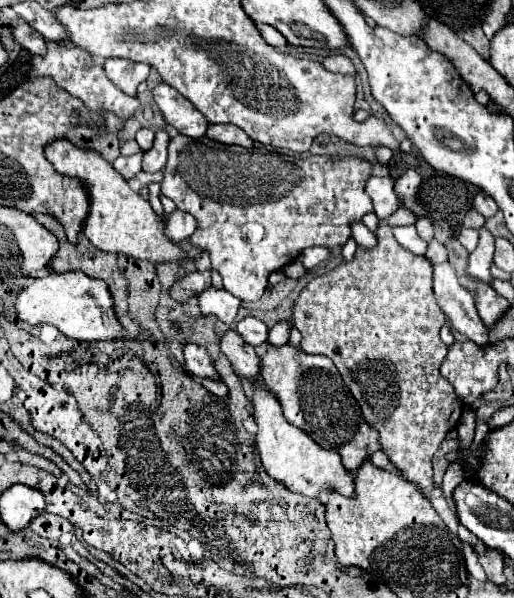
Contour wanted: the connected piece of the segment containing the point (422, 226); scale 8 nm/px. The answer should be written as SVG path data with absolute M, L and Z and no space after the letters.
M420 217L420 219L416 221L416 231L418 231L418 235L420 235L424 241L432 241L432 239L434 239L434 225L432 225L428 219L424 219L424 217Z

